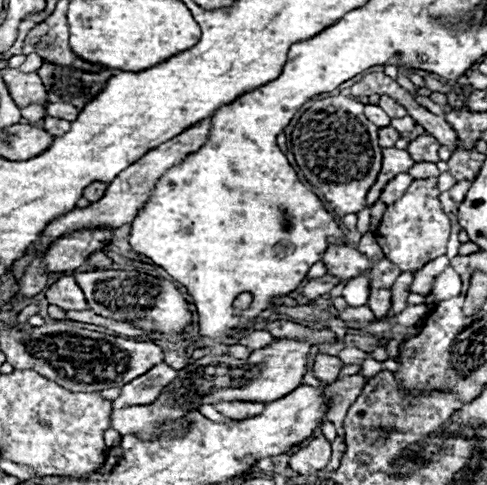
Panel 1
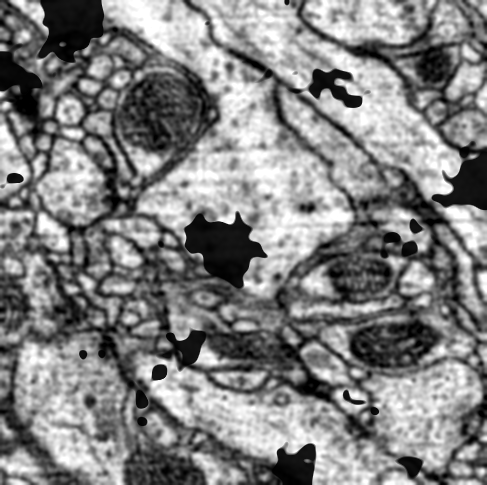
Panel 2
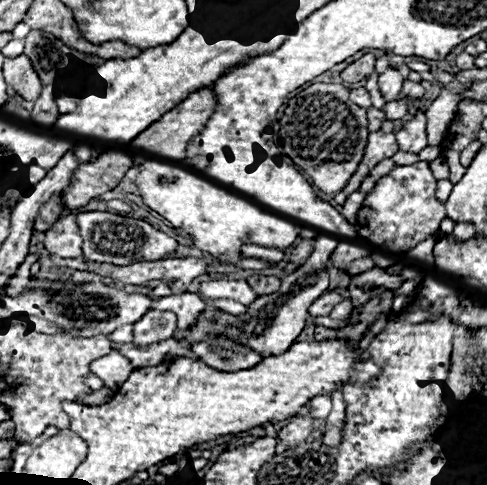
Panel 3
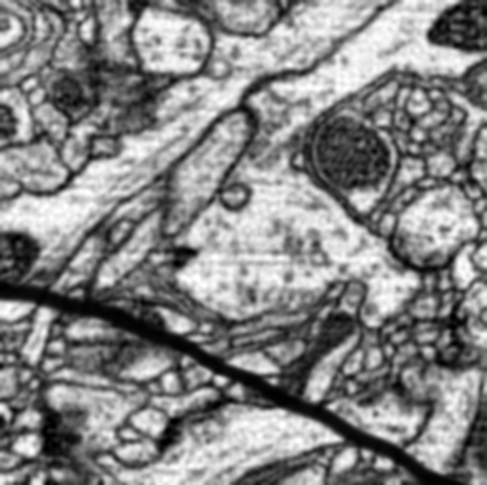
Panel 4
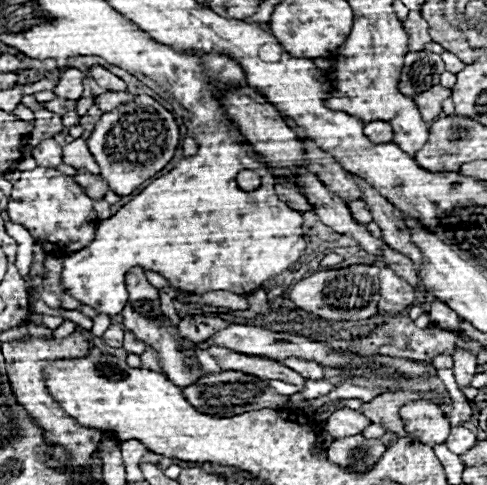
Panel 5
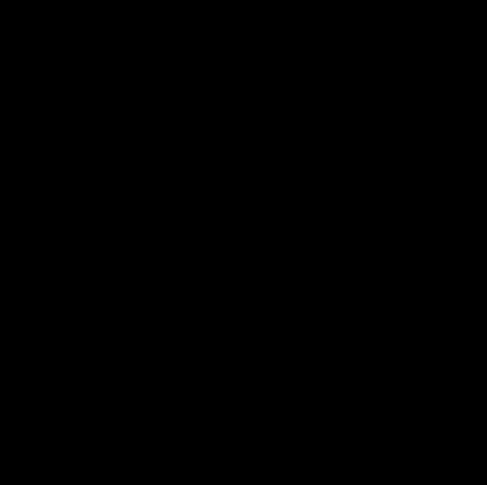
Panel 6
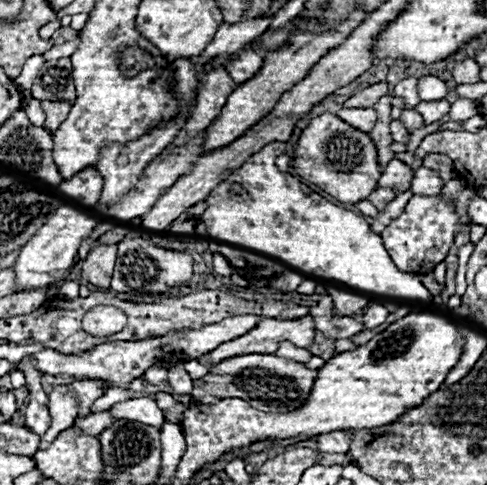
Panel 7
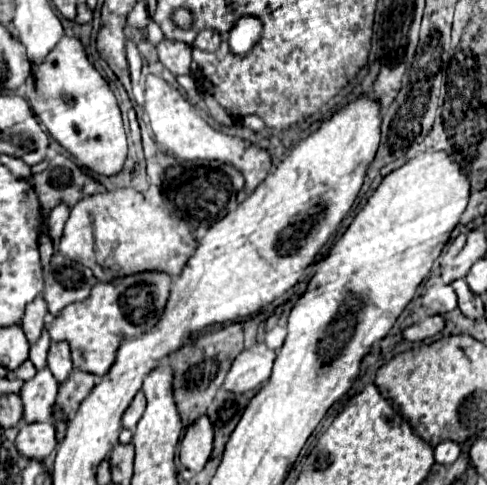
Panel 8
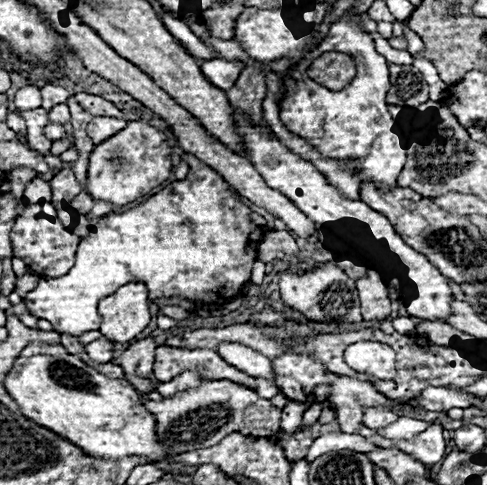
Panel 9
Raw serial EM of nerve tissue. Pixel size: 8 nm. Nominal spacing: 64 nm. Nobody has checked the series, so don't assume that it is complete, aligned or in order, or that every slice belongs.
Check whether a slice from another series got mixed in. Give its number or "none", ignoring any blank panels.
8

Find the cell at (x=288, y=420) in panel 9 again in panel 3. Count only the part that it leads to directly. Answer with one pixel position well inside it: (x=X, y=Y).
(x=123, y=335)

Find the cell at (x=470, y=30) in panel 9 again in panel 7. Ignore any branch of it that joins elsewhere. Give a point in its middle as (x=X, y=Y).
(x=9, y=45)

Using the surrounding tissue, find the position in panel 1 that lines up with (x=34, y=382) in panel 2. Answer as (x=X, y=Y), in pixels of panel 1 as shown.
(x=439, y=423)

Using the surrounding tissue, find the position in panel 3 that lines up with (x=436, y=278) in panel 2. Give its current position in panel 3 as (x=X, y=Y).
(x=45, y=235)

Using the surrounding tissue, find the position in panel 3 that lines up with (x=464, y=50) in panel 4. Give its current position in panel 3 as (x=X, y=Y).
(x=441, y=29)

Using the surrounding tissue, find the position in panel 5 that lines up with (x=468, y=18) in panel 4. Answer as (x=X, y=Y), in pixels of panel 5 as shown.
(x=19, y=3)

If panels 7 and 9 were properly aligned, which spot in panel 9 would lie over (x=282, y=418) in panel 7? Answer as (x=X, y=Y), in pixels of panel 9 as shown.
(x=190, y=452)

